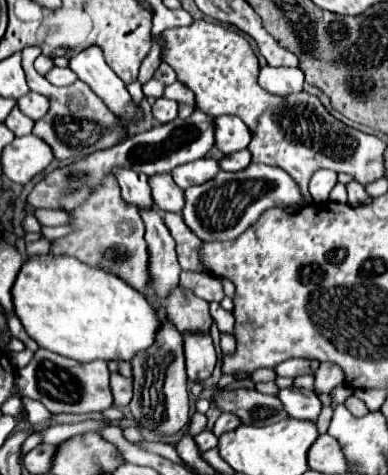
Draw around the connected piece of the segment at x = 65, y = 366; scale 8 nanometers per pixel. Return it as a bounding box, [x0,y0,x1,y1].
[17,348,113,414]

